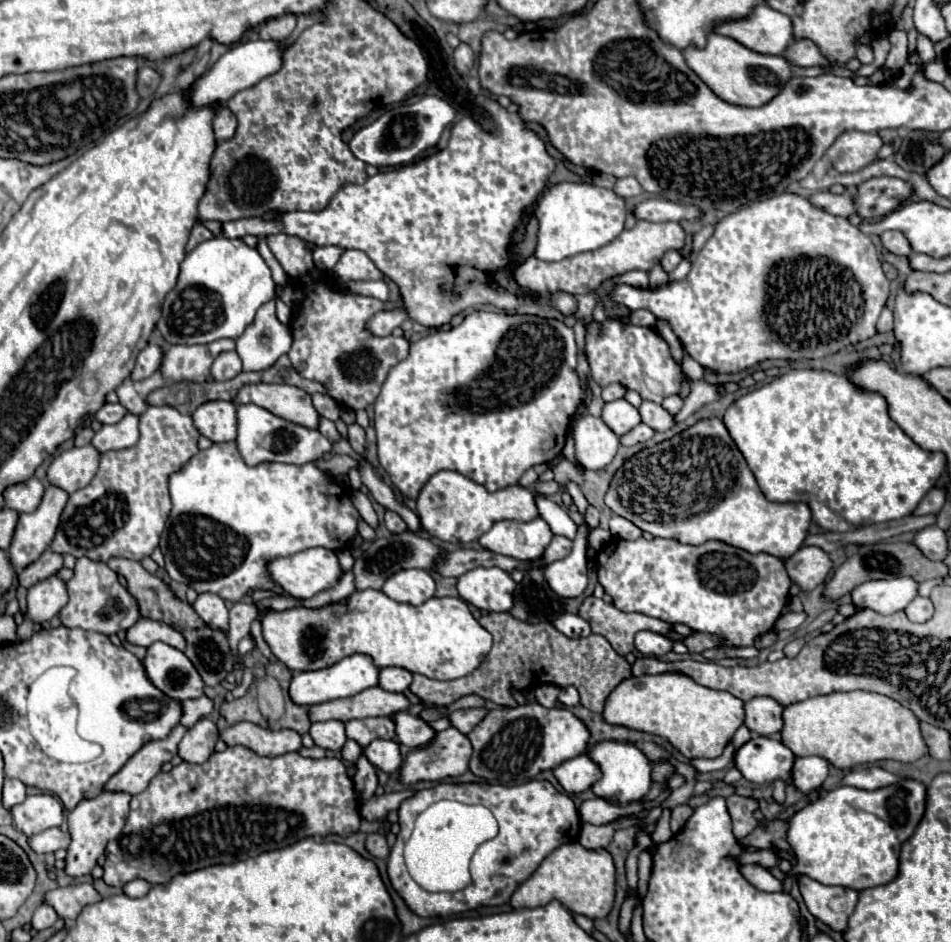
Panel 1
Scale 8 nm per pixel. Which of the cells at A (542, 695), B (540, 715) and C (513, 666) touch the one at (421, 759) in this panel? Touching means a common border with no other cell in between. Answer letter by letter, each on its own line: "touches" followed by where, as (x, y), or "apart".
A: apart
B: touches (472, 750)
C: apart

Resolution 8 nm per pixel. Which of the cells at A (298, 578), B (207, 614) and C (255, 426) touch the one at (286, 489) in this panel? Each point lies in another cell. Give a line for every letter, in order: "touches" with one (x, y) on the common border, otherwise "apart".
A: touches (287, 556)
B: touches (215, 594)
C: touches (266, 461)

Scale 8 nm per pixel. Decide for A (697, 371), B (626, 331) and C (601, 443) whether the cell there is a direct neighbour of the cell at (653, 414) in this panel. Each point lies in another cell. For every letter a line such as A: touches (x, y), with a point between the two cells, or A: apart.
A: apart
B: touches (652, 401)
C: apart

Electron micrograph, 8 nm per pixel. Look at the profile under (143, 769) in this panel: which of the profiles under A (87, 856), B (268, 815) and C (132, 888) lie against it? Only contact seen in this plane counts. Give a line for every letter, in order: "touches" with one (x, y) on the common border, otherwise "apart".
A: touches (118, 791)
B: touches (146, 786)
C: apart

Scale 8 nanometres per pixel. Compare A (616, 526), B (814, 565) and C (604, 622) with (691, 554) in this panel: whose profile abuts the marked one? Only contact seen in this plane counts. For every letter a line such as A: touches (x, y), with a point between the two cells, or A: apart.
A: touches (627, 539)
B: touches (787, 572)
C: touches (641, 614)

